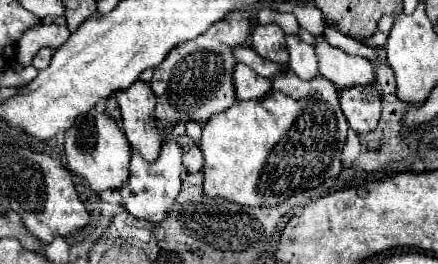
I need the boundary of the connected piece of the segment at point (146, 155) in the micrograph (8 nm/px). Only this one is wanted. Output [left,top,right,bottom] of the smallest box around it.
[115,79,161,161]

